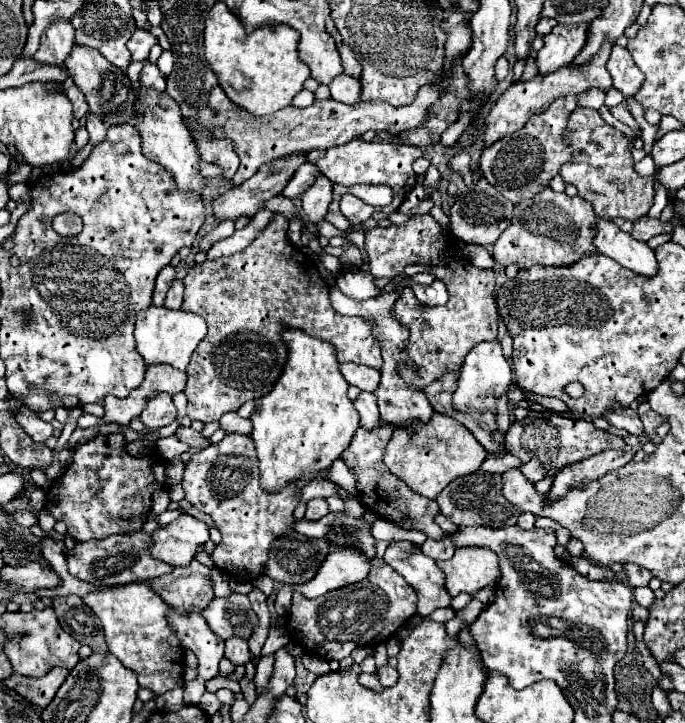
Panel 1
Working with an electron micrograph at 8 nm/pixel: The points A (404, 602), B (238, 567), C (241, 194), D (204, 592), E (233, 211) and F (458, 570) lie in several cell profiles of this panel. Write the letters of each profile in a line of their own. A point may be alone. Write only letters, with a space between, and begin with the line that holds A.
A
B
C E
D
F

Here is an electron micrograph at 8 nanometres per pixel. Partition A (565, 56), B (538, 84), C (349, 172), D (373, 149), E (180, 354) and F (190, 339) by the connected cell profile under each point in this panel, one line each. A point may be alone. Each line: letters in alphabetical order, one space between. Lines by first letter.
A
B
C D
E F

